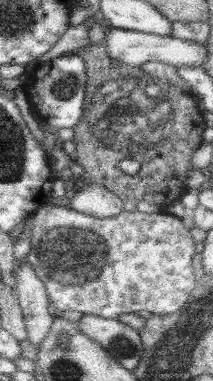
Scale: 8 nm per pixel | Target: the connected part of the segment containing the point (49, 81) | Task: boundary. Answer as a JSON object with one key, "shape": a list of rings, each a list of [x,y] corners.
{"shape":[[[71,53],[49,62],[40,62],[34,74],[25,76],[22,88],[34,115],[56,129],[74,129],[84,116],[87,83],[86,62]]]}

